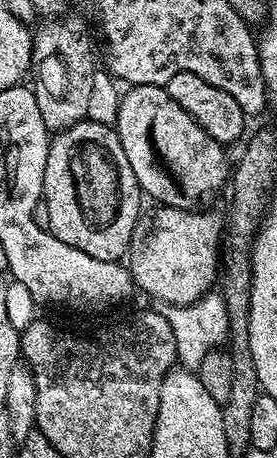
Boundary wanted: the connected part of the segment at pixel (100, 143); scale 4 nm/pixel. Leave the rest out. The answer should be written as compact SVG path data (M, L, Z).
M84 118L52 136L47 153L47 165L43 173L41 190L43 200L47 205L51 205L48 209L53 211L59 209L61 213L67 211L75 215L75 197L69 177L69 161L73 161L77 173L85 211L95 223L99 223L99 217L103 217L101 235L95 235L93 243L85 243L82 252L91 257L99 257L99 261L116 263L124 260L133 242L133 231L137 228L137 220L143 214L141 208L143 192L130 162L127 161L127 154L123 151L116 130L107 124L99 124Z

